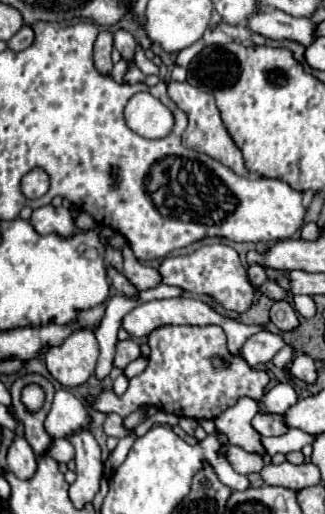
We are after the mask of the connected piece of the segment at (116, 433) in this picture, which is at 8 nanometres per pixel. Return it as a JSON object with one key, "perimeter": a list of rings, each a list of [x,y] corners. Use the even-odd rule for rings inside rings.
{"perimeter":[[[109,413],[109,415],[107,415],[107,419],[105,419],[105,423],[103,423],[103,429],[105,429],[105,435],[113,435],[113,437],[117,437],[117,439],[121,439],[121,437],[127,435],[127,429],[123,427],[121,417],[115,415],[115,413]]]}

